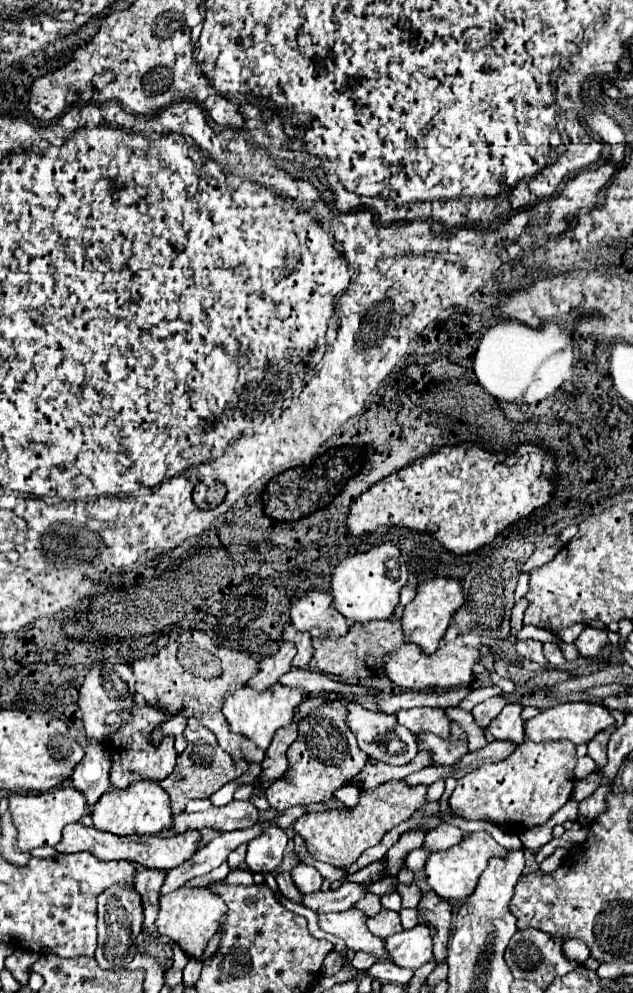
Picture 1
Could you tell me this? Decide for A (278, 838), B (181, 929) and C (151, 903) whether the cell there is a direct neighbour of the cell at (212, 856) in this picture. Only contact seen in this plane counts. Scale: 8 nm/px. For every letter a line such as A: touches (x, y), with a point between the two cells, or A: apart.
A: touches (259, 833)
B: touches (171, 891)
C: touches (161, 885)

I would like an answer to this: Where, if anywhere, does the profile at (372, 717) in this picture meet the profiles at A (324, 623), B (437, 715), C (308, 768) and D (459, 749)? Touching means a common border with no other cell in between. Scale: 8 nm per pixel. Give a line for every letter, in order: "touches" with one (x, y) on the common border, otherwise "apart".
A: apart
B: touches (403, 725)
C: touches (352, 732)
D: touches (416, 742)

